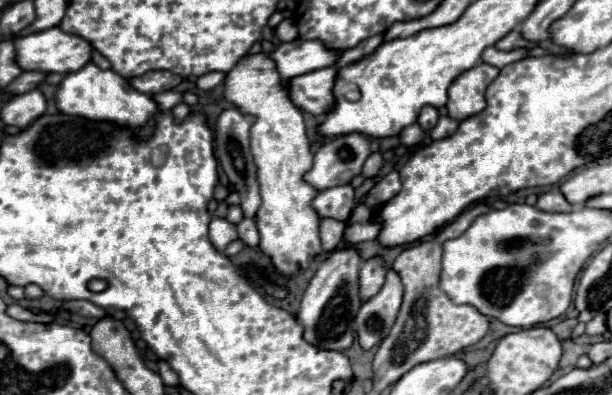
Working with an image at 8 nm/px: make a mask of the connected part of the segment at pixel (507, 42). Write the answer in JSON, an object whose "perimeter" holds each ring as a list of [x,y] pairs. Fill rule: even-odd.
{"perimeter":[[[511,30],[511,32],[505,34],[501,40],[495,42],[495,48],[509,52],[509,50],[515,50],[515,48],[531,48],[531,44],[529,44],[517,30]]]}

